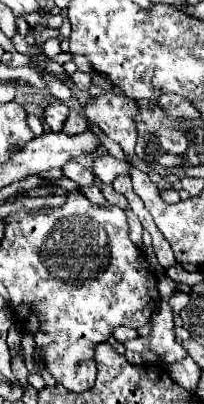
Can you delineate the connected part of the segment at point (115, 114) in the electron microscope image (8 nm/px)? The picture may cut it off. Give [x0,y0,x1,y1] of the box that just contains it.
[82,91,150,173]

